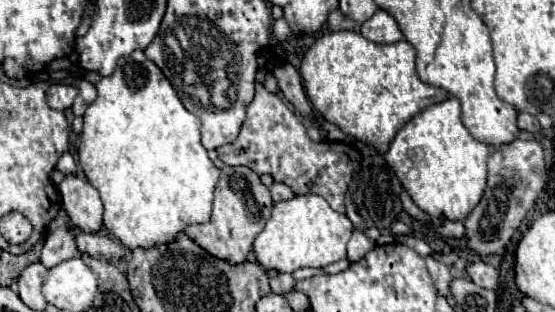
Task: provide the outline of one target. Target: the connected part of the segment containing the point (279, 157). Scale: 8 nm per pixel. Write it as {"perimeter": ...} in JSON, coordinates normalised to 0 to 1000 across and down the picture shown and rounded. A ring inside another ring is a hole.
{"perimeter":[[[461,269],[461,308],[447,340],[447,365],[429,442],[418,462],[393,474],[389,487],[404,526],[440,526],[461,558],[486,558],[494,583],[523,596],[530,622],[562,615],[584,628],[605,679],[620,679],[620,628],[634,558],[641,551],[641,526],[620,487],[620,474],[602,481],[595,455],[562,455],[533,365],[519,353],[519,340],[497,301],[486,301],[472,269]]]}

